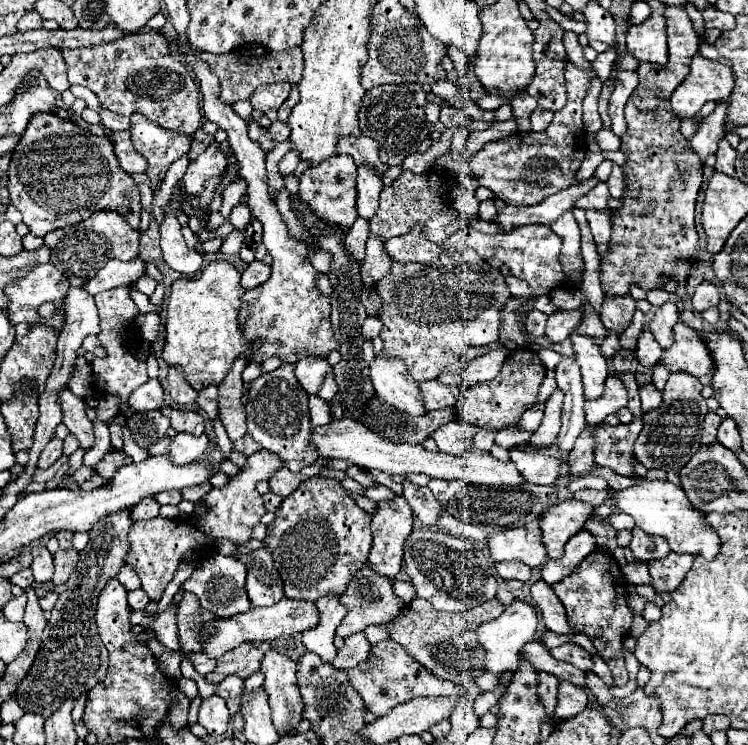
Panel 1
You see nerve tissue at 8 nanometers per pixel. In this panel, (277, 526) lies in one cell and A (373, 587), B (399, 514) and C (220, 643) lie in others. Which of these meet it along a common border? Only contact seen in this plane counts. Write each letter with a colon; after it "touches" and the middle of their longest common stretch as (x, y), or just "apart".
A: touches (352, 578)
B: touches (372, 538)
C: touches (299, 599)

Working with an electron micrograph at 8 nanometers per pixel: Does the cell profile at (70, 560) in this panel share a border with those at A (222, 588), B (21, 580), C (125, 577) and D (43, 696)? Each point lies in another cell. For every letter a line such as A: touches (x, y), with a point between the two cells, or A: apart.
A: apart
B: apart
C: apart
D: touches (74, 568)

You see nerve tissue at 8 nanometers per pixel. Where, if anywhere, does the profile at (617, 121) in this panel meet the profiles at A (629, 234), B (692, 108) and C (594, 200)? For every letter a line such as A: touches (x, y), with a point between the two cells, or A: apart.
A: touches (626, 102)
B: apart
C: apart

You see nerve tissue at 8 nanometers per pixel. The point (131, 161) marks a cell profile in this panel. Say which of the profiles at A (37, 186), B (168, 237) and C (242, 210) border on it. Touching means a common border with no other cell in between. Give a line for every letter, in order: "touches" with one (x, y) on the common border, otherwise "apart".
A: touches (116, 157)
B: apart
C: apart

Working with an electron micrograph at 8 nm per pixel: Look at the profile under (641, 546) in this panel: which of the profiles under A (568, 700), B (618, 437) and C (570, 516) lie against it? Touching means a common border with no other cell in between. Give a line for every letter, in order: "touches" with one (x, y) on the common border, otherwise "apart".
A: apart
B: apart
C: apart

